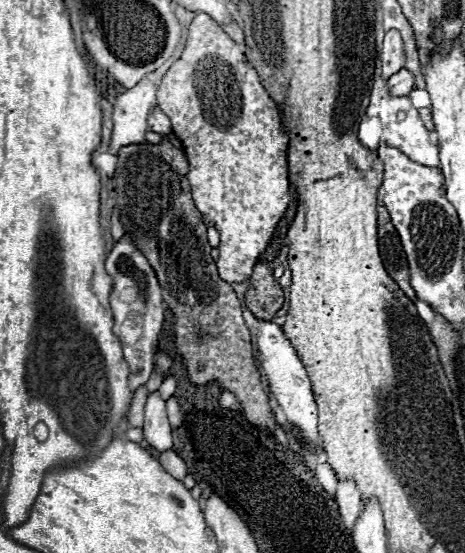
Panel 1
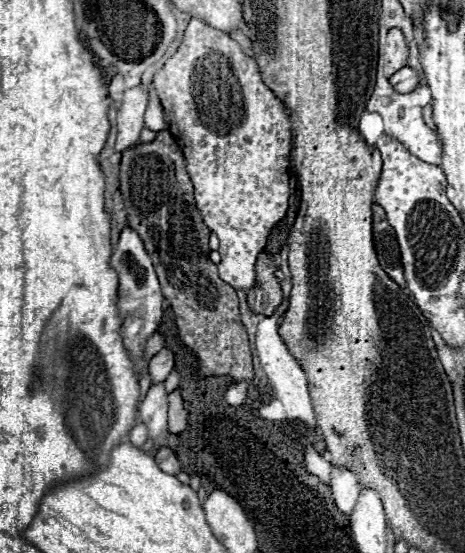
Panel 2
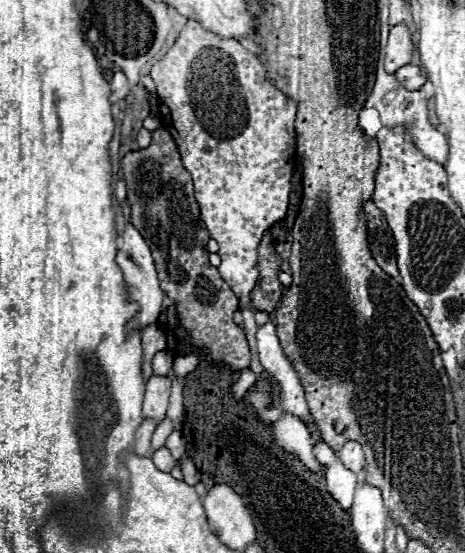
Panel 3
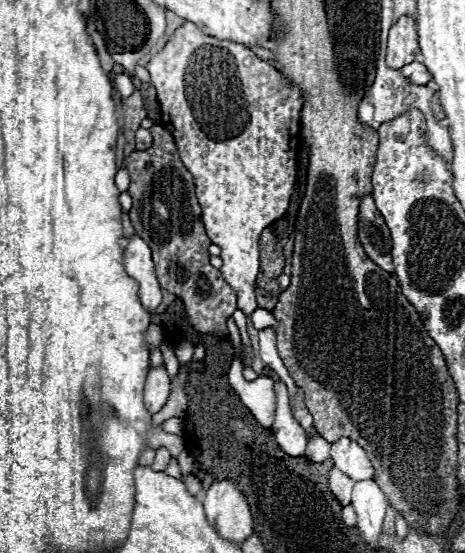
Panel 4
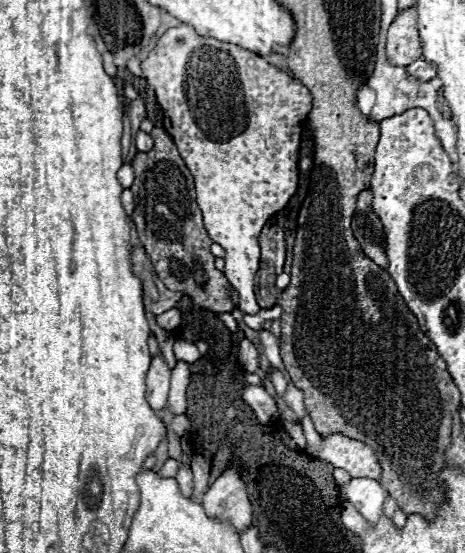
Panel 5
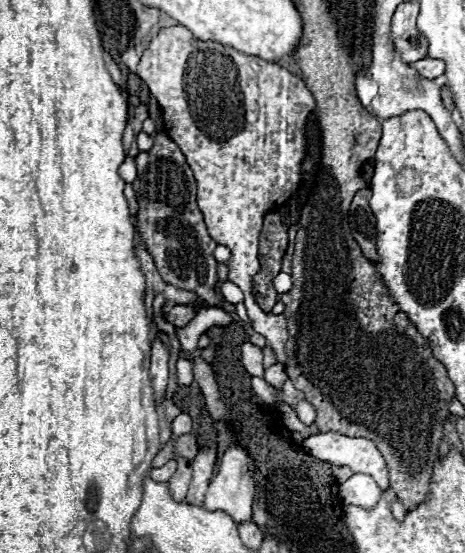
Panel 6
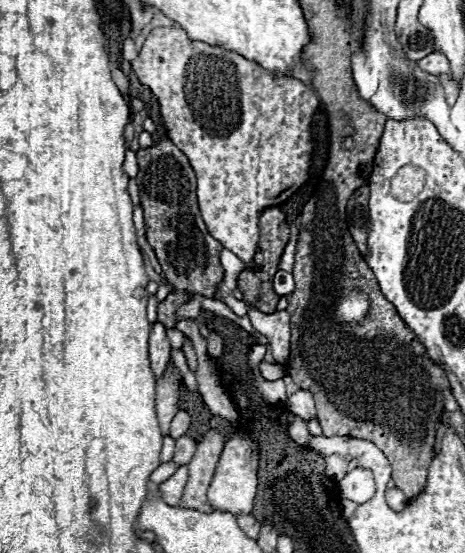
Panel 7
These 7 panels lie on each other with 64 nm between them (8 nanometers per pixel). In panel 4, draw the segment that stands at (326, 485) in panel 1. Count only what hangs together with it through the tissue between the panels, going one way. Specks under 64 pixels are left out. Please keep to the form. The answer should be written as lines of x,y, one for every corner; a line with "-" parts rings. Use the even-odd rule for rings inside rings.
276,380
276,420
272,424
274,438
278,446
290,454
290,456
302,456
306,458
306,446
308,446
308,434
300,426
300,422
292,416
290,404
288,404
288,392
286,386

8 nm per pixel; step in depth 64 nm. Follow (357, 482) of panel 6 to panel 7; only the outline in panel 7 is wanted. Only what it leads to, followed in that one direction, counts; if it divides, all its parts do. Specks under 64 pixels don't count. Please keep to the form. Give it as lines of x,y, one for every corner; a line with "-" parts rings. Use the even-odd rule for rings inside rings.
354,468
348,476
344,476
338,484
340,488
340,496
346,500
352,500
356,504
364,504
368,502
374,492
376,492
376,484
374,484
374,476
370,470
364,468

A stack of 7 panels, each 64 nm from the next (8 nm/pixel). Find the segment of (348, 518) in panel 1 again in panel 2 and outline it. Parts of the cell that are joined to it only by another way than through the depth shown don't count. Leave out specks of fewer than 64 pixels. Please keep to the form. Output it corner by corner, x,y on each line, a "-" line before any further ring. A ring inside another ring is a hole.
332,468
332,484
330,484
330,488
332,488
334,502
336,502
338,510
350,518
352,510
356,506
356,498
360,494
360,484
358,484
356,476
350,470

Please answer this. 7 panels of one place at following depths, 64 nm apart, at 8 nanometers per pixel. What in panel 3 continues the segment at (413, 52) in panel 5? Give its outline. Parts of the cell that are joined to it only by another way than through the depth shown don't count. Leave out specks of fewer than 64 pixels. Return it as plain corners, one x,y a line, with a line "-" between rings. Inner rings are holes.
398,24
390,30
388,46
386,46
386,70
388,74
394,74
400,66
410,64
412,60
412,36
404,24

